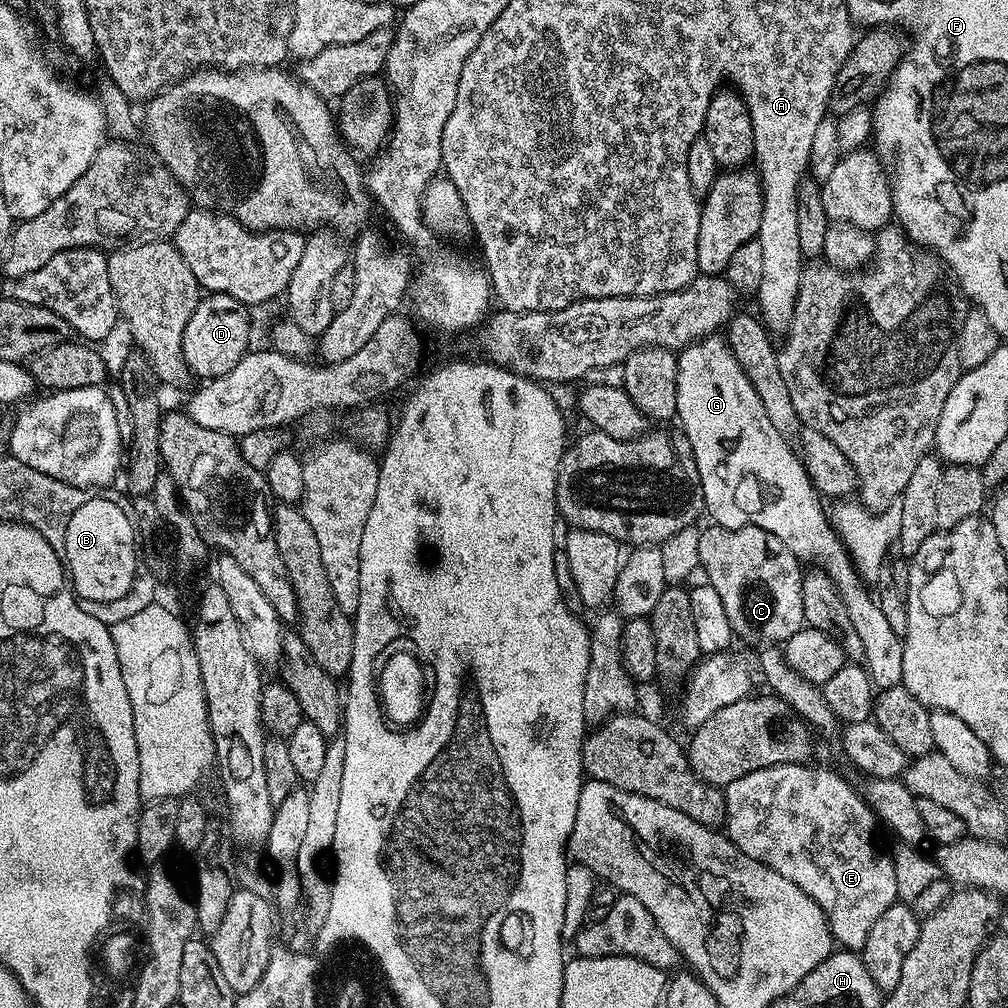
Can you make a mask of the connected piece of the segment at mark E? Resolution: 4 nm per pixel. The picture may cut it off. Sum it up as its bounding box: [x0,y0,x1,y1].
[723,762,897,946]

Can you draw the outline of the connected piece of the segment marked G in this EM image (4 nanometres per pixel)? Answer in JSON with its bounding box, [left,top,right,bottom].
[676,334,904,689]

